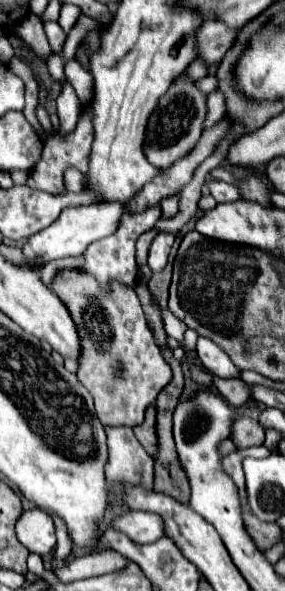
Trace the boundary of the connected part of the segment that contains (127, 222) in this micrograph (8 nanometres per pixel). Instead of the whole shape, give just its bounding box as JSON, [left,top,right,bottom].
[84,207,160,287]

